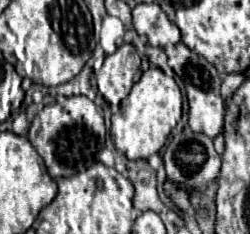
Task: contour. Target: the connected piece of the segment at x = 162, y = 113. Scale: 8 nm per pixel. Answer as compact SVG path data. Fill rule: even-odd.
M148 68L134 84L132 92L122 100L120 114L112 116L110 136L116 148L130 160L148 160L168 140L172 128L182 116L182 92L174 78L166 76L160 68Z

